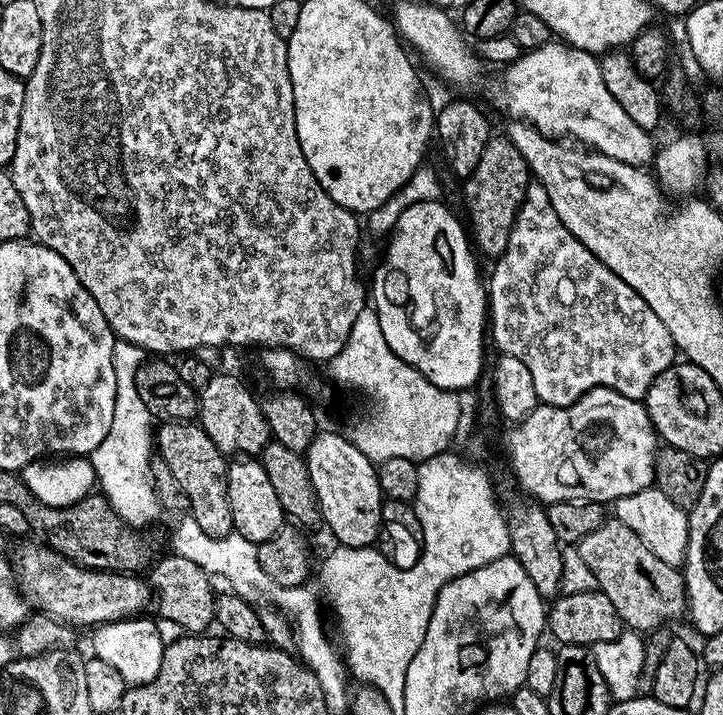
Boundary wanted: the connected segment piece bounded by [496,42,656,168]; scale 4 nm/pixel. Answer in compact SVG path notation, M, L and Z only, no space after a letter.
M549 42L525 51L501 72L504 73L496 88L496 104L513 121L530 124L546 136L571 138L627 165L644 168L653 163L653 135L627 117L626 110L607 89L599 59L593 53L563 42Z

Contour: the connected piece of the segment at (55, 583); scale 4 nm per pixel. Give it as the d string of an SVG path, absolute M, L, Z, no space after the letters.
M39 542L31 543L24 544L17 550L16 560L14 556L14 564L18 569L18 588L27 603L32 606L37 604L40 607L37 609L45 616L52 616L55 620L61 620L62 623L69 626L77 626L76 624L99 626L110 624L114 620L139 617L143 613L140 611L147 606L148 599L150 601L153 599L153 589L147 583L144 585L136 577L139 575L81 568L79 564L73 564L72 561L59 556L54 549L47 548L46 545Z

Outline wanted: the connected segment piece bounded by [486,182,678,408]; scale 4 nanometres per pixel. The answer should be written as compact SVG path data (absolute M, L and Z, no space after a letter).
M529 183L506 250L493 264L492 281L486 284L491 341L493 338L503 355L519 358L530 370L540 404L565 408L595 388L609 388L626 398L643 401L654 378L677 359L676 343L658 314L562 226L541 184Z

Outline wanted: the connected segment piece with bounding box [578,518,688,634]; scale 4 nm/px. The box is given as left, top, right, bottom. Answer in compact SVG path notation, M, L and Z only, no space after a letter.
M615 518L605 519L593 532L588 532L580 539L578 545L581 556L590 566L599 591L614 602L621 621L629 629L641 634L667 625L668 620L676 620L685 615L688 597L684 591L684 577L675 564L662 562L622 521Z

